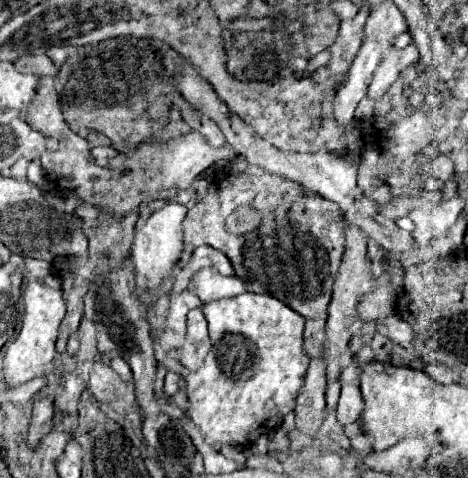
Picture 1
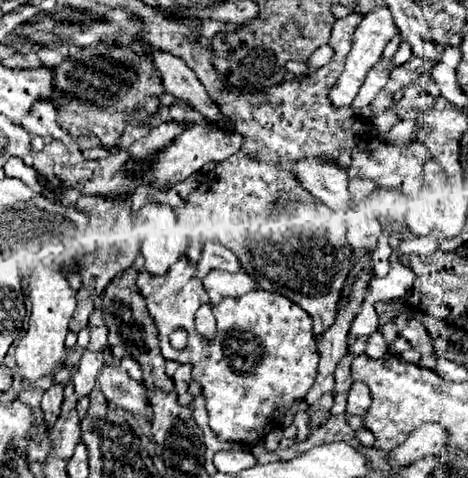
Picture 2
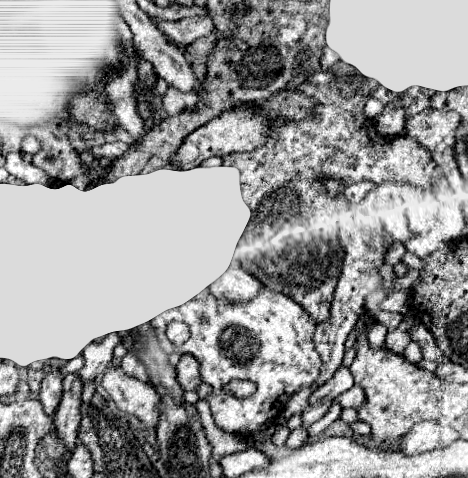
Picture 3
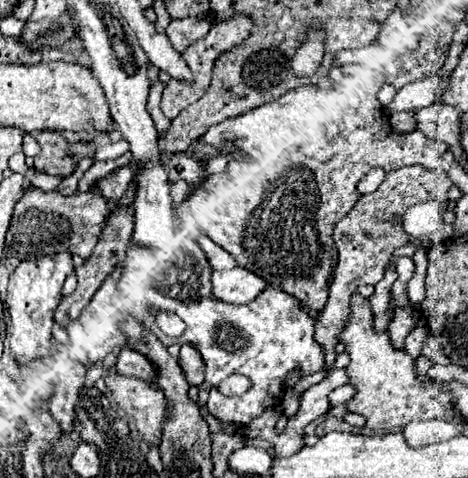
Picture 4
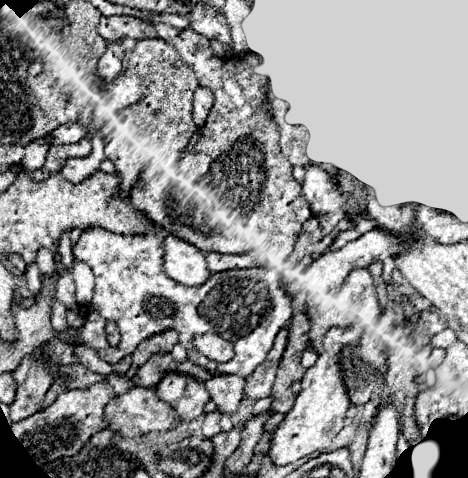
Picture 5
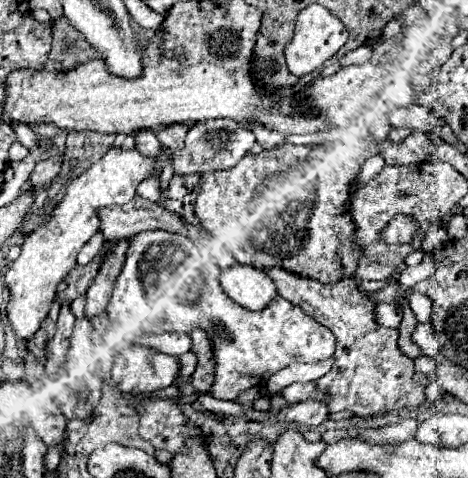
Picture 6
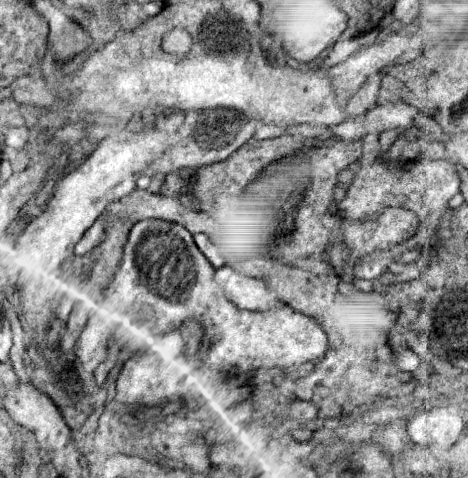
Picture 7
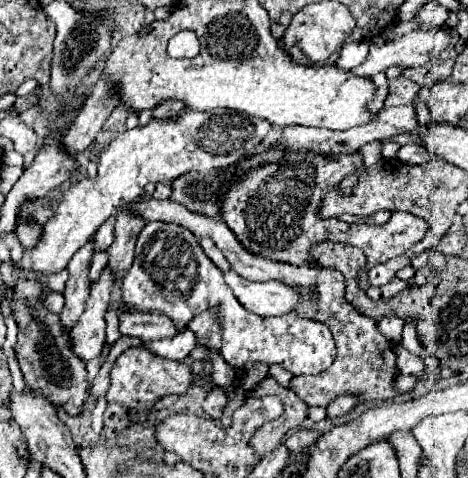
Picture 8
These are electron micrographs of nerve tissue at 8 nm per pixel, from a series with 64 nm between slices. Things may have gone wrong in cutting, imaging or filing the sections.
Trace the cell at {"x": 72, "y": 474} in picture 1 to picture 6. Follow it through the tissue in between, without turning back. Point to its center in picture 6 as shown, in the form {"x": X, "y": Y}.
{"x": 102, "y": 464}

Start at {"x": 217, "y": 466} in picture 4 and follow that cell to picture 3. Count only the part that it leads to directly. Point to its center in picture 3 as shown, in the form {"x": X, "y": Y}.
{"x": 223, "y": 445}

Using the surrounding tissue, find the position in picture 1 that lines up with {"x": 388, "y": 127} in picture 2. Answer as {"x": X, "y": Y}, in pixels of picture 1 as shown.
{"x": 397, "y": 125}

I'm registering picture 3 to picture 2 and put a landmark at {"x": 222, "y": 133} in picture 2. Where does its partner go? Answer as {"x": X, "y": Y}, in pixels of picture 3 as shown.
{"x": 223, "y": 133}

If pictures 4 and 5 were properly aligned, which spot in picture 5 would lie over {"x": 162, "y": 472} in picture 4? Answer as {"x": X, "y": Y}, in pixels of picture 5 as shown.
{"x": 89, "y": 443}

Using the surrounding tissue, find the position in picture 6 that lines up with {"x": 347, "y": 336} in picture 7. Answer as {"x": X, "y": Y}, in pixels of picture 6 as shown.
{"x": 358, "y": 337}

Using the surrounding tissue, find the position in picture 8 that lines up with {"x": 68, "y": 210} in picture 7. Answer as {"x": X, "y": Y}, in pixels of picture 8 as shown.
{"x": 75, "y": 215}

